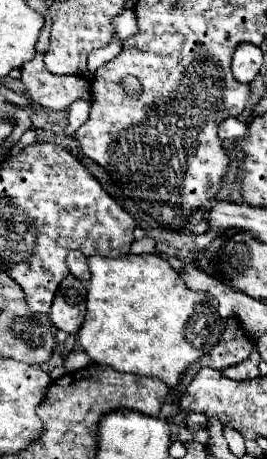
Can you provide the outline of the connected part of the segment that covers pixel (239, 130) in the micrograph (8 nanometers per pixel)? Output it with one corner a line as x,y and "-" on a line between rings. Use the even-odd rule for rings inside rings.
229,116
219,124
219,138
221,140
235,140
247,134
247,124
237,116

